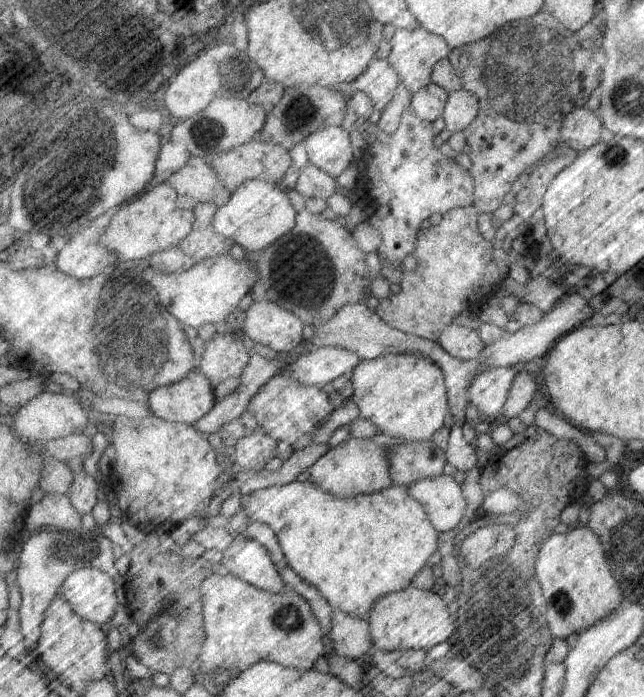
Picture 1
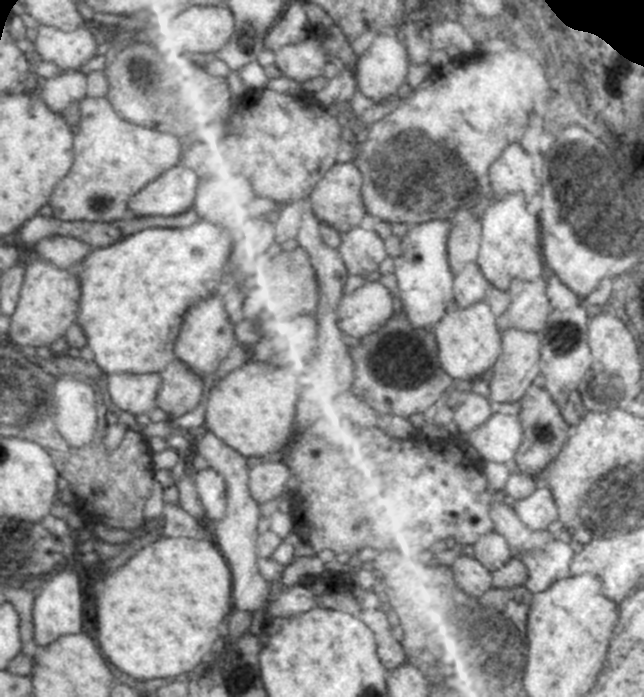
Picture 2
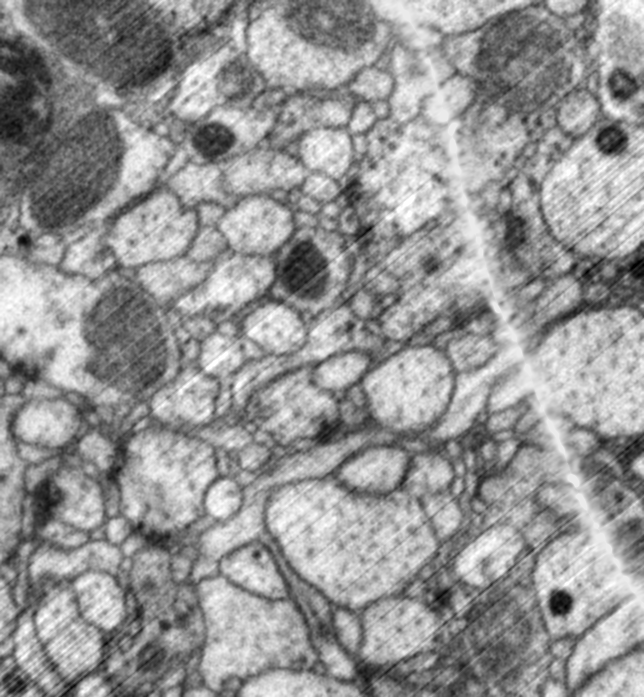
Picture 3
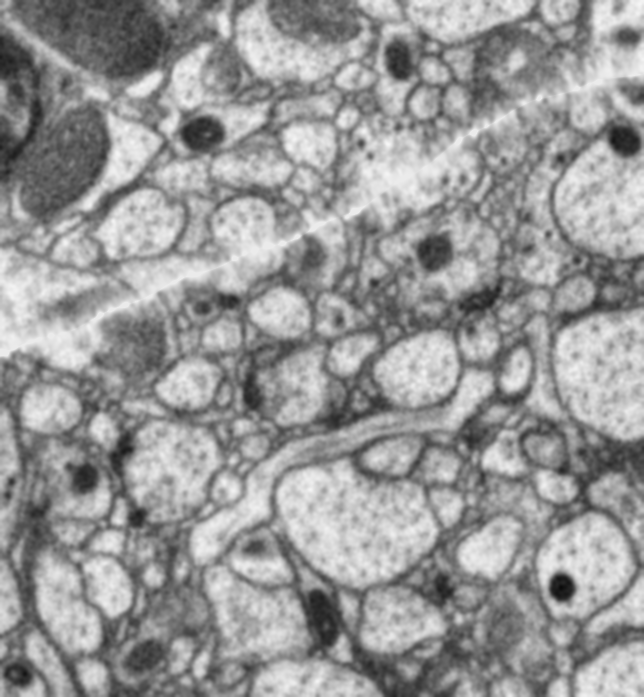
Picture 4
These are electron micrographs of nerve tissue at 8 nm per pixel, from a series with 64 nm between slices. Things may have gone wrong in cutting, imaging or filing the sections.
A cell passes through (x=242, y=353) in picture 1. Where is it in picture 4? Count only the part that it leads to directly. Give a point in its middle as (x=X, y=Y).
(x=224, y=336)

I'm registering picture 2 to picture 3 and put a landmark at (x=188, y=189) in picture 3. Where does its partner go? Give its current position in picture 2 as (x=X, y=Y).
(x=531, y=295)

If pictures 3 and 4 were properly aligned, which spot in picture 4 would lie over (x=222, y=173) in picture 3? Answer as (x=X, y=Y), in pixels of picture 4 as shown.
(x=209, y=169)

